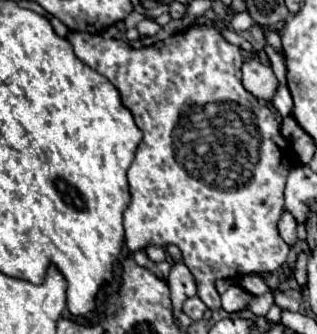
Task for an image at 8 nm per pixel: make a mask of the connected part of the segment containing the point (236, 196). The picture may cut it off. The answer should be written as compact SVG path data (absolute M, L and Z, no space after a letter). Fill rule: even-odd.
M198 18L196 20L198 26L182 30L182 32L176 32L170 38L166 38L162 42L156 42L152 46L144 46L144 48L130 48L130 44L126 40L116 40L116 38L104 40L100 34L88 34L88 32L70 32L68 34L68 42L74 48L74 54L86 66L96 68L96 72L100 72L102 76L106 76L120 90L124 106L134 114L136 126L144 132L144 138L138 144L138 150L136 150L136 158L134 158L134 162L132 162L132 166L128 170L128 182L130 182L132 200L130 200L130 206L124 212L126 248L130 252L136 252L136 250L144 250L148 246L176 244L180 252L182 252L182 256L184 256L184 264L196 276L198 296L202 298L202 302L210 310L216 310L216 308L220 308L220 296L218 296L218 292L214 288L214 280L226 278L226 276L228 278L240 278L244 274L276 272L276 270L280 270L284 266L290 247L280 238L276 226L278 226L278 220L280 220L280 214L282 214L282 208L284 208L286 176L288 176L288 172L292 168L292 162L296 158L294 158L290 142L280 134L280 122L276 120L276 116L272 114L272 110L266 104L260 104L250 92L244 90L244 86L242 86L242 72L240 72L242 62L244 62L242 50L238 46L226 42L220 36L220 28L208 28L206 22L208 22L206 18Z

